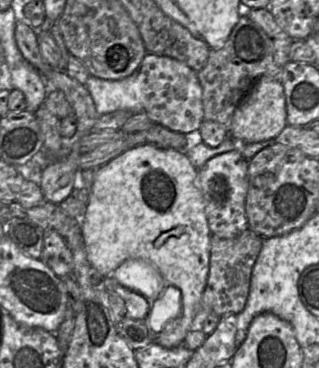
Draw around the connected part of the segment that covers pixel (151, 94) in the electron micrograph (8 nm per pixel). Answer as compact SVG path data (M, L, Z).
M147 53L137 70L135 93L143 106L143 112L155 125L194 136L204 121L198 73L176 59Z

